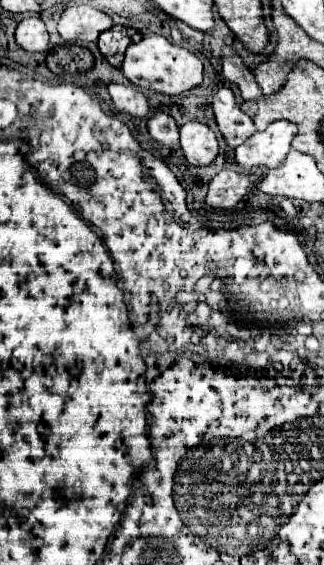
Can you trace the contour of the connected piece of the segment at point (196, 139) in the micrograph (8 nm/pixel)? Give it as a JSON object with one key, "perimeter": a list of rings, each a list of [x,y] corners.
{"perimeter":[[[189,121],[181,127],[181,149],[187,161],[195,167],[211,165],[219,153],[219,143],[213,129],[199,121]]]}

